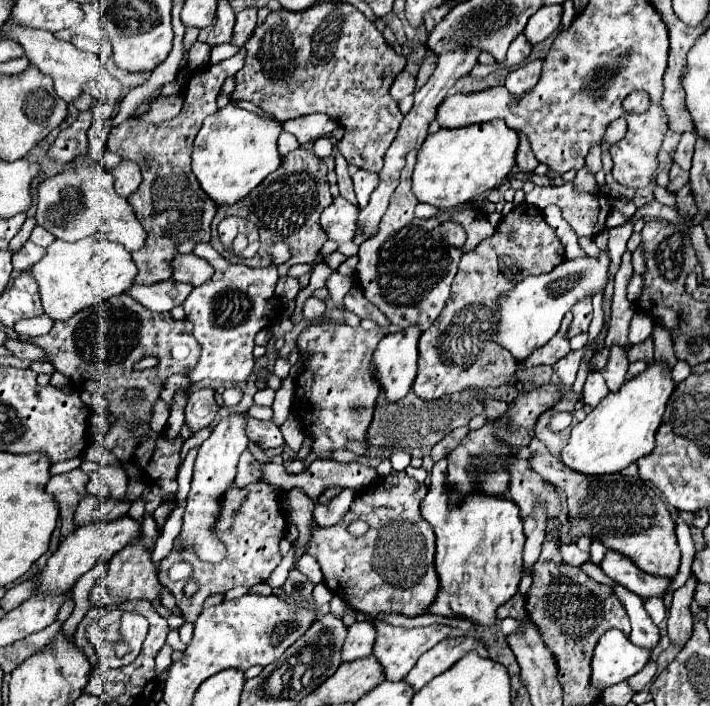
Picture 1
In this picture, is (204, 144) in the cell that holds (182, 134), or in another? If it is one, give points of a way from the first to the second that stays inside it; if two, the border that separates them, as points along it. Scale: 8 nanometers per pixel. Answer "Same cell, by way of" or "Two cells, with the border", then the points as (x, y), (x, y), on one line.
Two cells, with the border (218, 109), (216, 113), (209, 115), (203, 121), (202, 127), (195, 137), (191, 171), (196, 177), (196, 182), (199, 182), (199, 184)

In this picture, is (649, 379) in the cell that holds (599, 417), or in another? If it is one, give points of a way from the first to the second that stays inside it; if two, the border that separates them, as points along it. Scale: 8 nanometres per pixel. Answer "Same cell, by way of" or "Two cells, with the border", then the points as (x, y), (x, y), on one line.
Same cell, by way of (628, 405)

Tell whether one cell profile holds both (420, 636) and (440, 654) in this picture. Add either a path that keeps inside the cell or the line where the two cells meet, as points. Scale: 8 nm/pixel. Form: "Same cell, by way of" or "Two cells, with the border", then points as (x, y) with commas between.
Two cells, with the border (404, 680), (405, 675), (418, 663), (421, 655), (426, 654), (437, 643), (443, 642), (443, 639), (447, 638)

